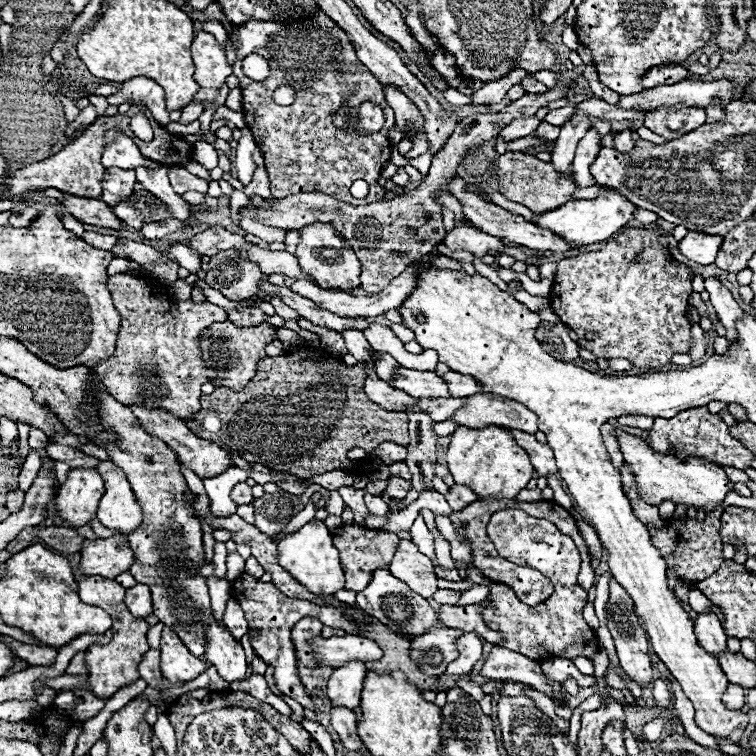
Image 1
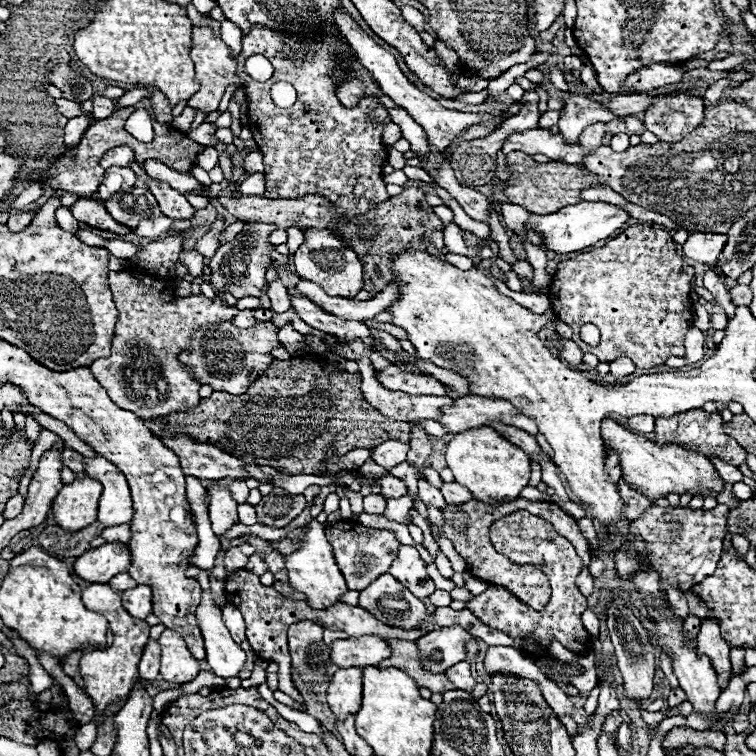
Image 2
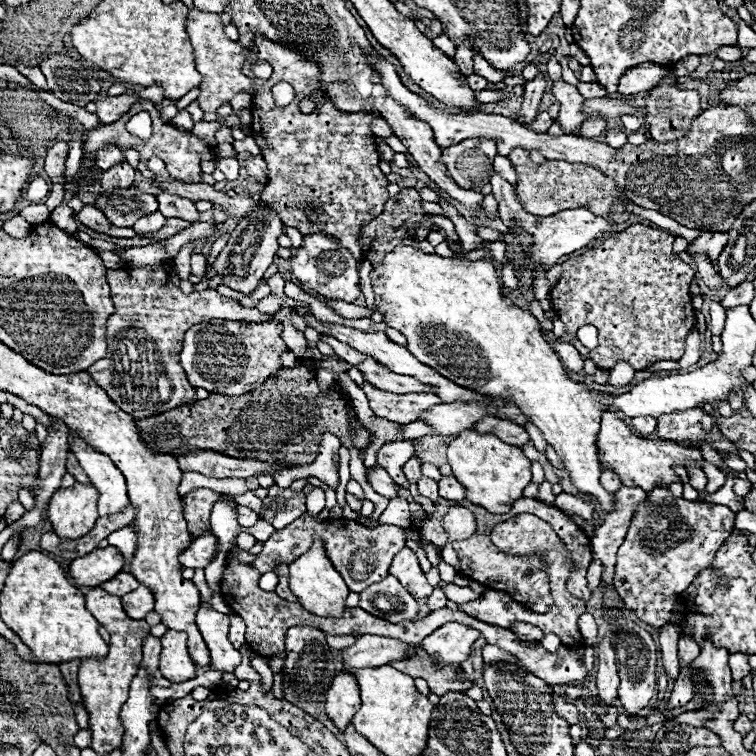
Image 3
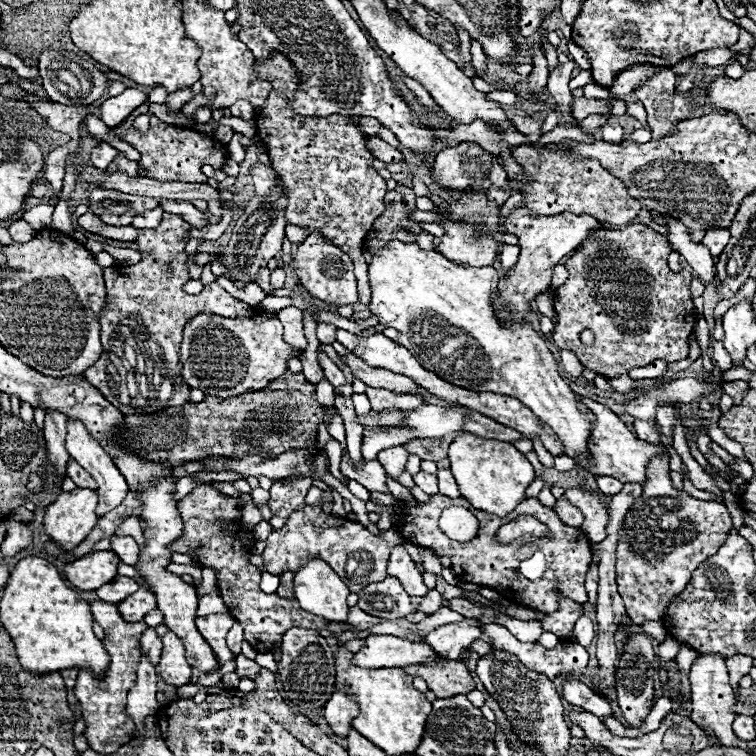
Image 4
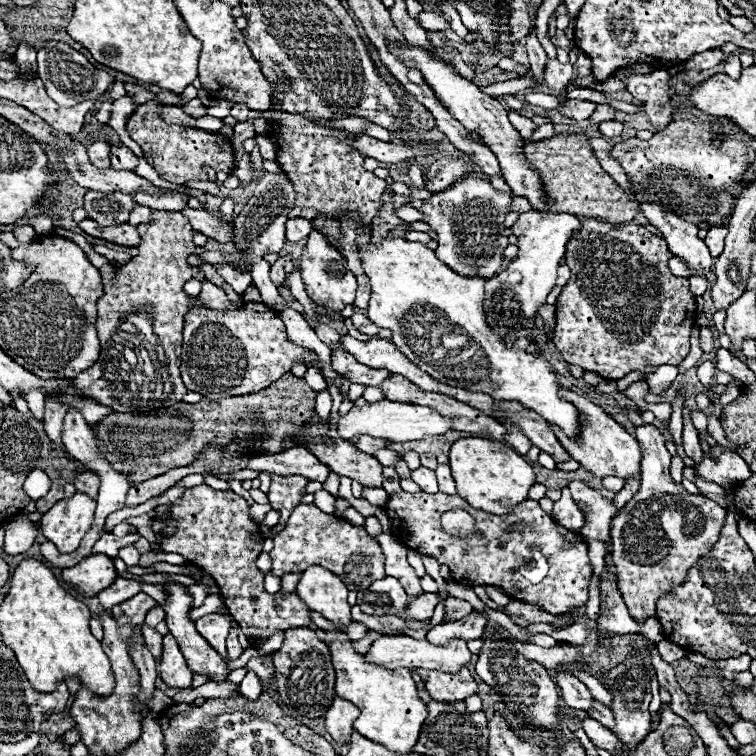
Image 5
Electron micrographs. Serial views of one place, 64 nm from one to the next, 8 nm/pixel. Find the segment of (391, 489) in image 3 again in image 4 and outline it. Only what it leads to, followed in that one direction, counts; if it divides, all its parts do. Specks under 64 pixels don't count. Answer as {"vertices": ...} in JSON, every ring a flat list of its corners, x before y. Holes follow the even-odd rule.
{"vertices":[[342,456,342,464,340,464,342,474,346,474,350,480,360,482,364,488,368,488,370,492,382,492,382,494,390,494,388,486,386,486,386,470,376,462,366,462,362,460,356,468,352,468,352,462,348,456]]}

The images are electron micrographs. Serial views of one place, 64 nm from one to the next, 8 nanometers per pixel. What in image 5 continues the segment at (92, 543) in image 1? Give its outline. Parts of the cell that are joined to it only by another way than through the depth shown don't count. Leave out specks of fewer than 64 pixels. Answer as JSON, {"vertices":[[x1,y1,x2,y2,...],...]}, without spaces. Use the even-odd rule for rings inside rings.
{"vertices":[[92,554,72,568,62,570,62,580,72,584,82,596,96,596,116,580,114,560,106,554]]}

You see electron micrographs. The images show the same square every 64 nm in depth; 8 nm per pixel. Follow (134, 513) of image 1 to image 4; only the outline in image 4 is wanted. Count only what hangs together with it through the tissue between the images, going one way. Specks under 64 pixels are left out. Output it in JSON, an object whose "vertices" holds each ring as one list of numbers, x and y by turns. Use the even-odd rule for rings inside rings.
{"vertices":[[68,420,68,436,66,450,70,456,98,482,98,518,120,506,128,494,128,484,120,470,114,466,112,458,94,442,84,424,76,420]]}

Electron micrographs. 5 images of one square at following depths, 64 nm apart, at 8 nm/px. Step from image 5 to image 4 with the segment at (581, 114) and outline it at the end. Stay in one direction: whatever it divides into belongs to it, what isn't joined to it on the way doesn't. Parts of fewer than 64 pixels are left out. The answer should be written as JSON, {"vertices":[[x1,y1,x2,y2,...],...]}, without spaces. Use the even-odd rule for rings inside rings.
{"vertices":[[576,98,576,102,572,104,572,114,574,118,584,120,590,114,610,114,612,106,606,100,596,100,596,98]]}

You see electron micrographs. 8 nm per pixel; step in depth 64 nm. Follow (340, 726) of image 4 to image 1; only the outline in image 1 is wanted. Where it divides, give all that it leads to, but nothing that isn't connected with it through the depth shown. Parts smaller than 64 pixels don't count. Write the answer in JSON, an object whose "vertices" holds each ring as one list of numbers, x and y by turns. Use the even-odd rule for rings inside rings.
{"vertices":[[350,660,348,664,336,668,328,680,328,698,332,704,354,710,360,704,366,674,366,666,358,660]]}

